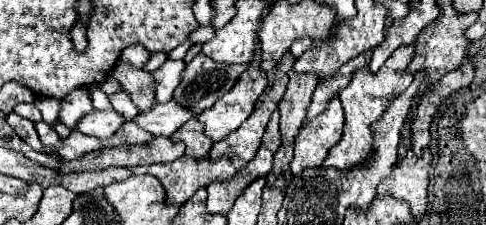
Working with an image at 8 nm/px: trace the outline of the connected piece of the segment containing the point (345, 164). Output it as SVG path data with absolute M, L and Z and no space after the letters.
M401 45L399 49L393 51L393 55L383 63L383 67L377 73L369 73L367 65L353 71L351 83L339 91L345 109L345 131L341 141L335 147L331 147L329 157L325 159L325 167L337 167L341 169L341 173L347 173L355 163L365 161L365 157L369 157L373 145L371 139L373 131L369 129L369 123L377 121L377 117L381 117L381 113L385 111L385 105L389 105L393 97L397 97L411 85L413 77L407 71L407 67L413 61L413 55L415 55L415 45Z

